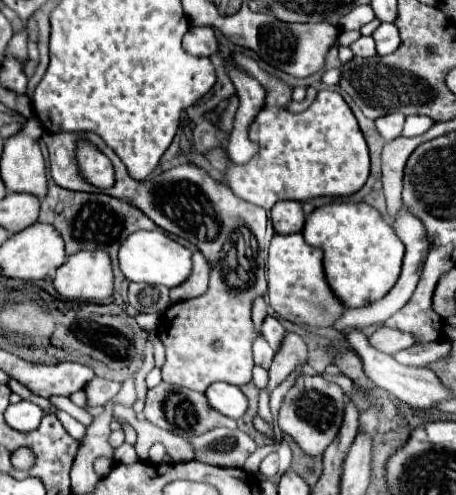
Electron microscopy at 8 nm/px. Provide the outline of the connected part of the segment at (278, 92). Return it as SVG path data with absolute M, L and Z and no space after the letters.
M239 53L232 56L236 65L258 78L266 90L266 104L250 126L250 140L260 146L260 152L244 166L230 162L226 170L226 184L234 194L270 210L280 200L304 202L316 196L358 192L370 172L368 146L343 97L336 92L321 91L305 111L286 112L284 106L292 98L292 88L260 70L250 57Z

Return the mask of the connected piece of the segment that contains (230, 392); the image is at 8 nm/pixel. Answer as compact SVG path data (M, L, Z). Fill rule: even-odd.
M214 382L208 386L206 396L210 400L210 406L216 408L218 412L222 412L224 416L230 418L240 418L246 408L248 408L248 400L242 394L242 390L234 384L226 384L226 382Z

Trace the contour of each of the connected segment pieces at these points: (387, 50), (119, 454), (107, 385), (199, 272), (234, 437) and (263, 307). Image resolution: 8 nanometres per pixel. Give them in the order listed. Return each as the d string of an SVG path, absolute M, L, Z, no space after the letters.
M382 22L374 34L372 34L374 42L376 42L376 52L380 56L386 56L386 54L392 54L398 46L400 46L400 34L398 34L398 28L394 24L386 24Z
M122 444L122 446L116 448L116 452L114 452L114 460L116 460L116 462L122 462L122 464L132 464L132 462L138 462L138 454L136 454L134 446Z
M92 378L90 386L86 386L86 394L88 394L88 406L104 406L110 398L114 398L118 394L118 390L122 388L122 384L106 380L106 378Z
M194 252L194 270L192 270L192 276L182 286L172 288L170 290L170 298L174 302L180 302L180 300L202 296L208 290L208 276L210 276L210 268L208 268L206 258L200 252Z
M214 428L202 436L194 436L188 440L192 450L194 450L194 460L210 466L220 466L220 468L242 468L246 458L256 450L256 442L244 434L242 430L230 430L230 428Z
M256 298L254 306L252 306L252 322L256 326L260 326L262 320L266 318L266 314L268 314L268 304L264 302L264 298Z

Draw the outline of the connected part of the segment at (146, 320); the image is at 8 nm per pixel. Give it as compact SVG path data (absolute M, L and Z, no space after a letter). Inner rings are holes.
M138 314L138 316L134 316L134 320L140 324L140 328L150 330L150 328L156 328L158 326L160 316L158 314Z

